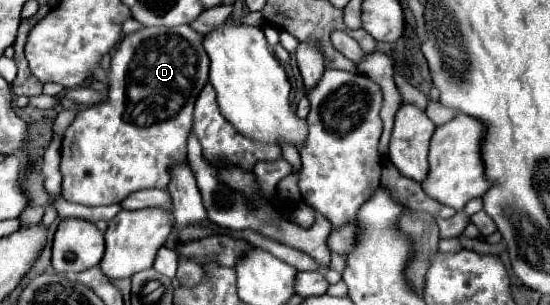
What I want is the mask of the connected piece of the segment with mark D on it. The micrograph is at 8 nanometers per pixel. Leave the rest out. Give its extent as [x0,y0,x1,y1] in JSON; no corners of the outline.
[60,25,210,207]

